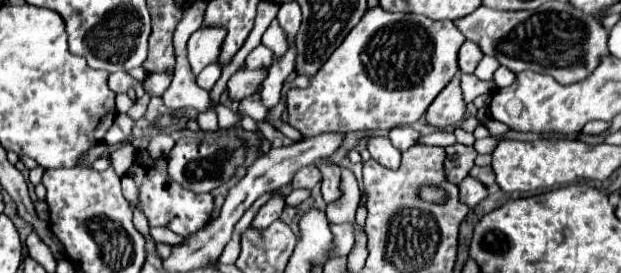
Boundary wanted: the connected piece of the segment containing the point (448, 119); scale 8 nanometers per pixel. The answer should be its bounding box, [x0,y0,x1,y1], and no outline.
[427,76,467,130]

